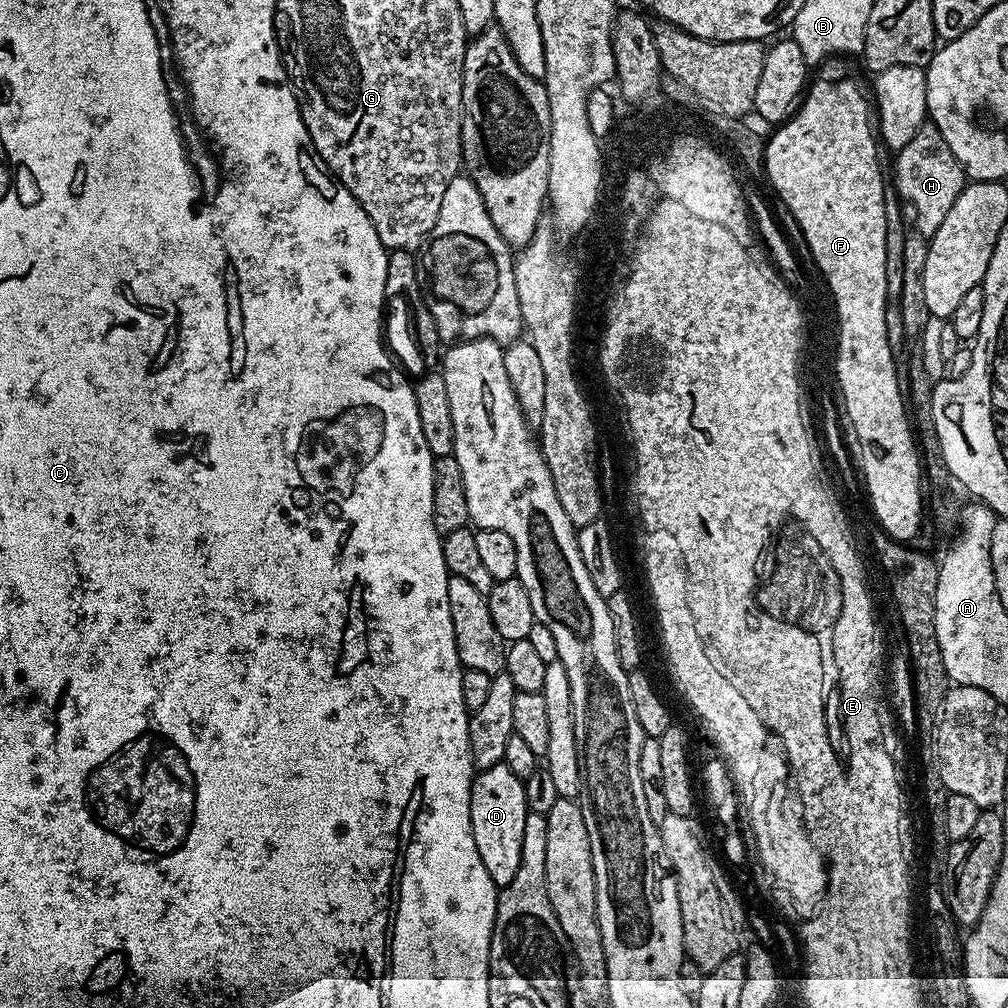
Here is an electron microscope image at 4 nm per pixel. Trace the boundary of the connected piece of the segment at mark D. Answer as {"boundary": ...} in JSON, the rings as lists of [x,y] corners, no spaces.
{"boundary":[[[501,762],[475,773],[470,794],[474,846],[478,846],[482,866],[486,866],[486,874],[490,874],[497,889],[506,887],[513,880],[518,862],[522,862],[522,833],[528,814],[524,782],[514,774],[514,770]]]}

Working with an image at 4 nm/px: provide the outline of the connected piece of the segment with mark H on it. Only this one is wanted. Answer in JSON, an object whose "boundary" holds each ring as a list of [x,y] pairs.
{"boundary":[[[925,122],[918,134],[914,134],[914,138],[910,138],[910,142],[895,153],[894,159],[896,165],[892,168],[892,176],[890,172],[890,180],[900,196],[900,203],[910,213],[911,223],[912,220],[916,223],[915,231],[925,238],[931,238],[938,226],[942,226],[946,214],[950,214],[950,206],[954,206],[958,194],[962,194],[966,183],[962,166],[958,158],[954,158],[950,146],[946,146],[946,138],[942,138],[938,126],[931,122]]]}

